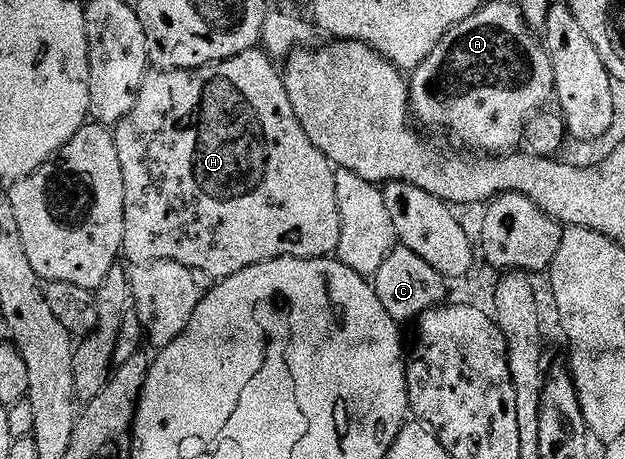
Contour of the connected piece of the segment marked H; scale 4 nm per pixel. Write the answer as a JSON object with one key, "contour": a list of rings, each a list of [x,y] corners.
{"contour":[[[251,50],[241,52],[240,55],[233,56],[231,60],[220,60],[216,64],[195,70],[183,70],[181,72],[147,71],[146,80],[138,92],[136,106],[132,110],[132,114],[128,114],[122,119],[121,123],[113,129],[113,134],[116,154],[120,154],[120,174],[124,174],[124,242],[122,243],[122,256],[131,265],[134,263],[134,266],[145,266],[155,264],[158,261],[170,261],[189,268],[195,273],[201,274],[203,272],[204,275],[211,276],[211,281],[221,282],[227,280],[229,276],[243,272],[245,268],[251,268],[269,260],[321,260],[337,253],[338,243],[340,242],[340,210],[338,209],[338,199],[336,198],[336,169],[326,157],[318,153],[316,146],[312,146],[308,134],[304,134],[304,126],[300,126],[300,122],[296,118],[296,110],[292,110],[292,102],[288,102],[288,90],[282,81],[282,72],[279,65],[265,51]]]}

